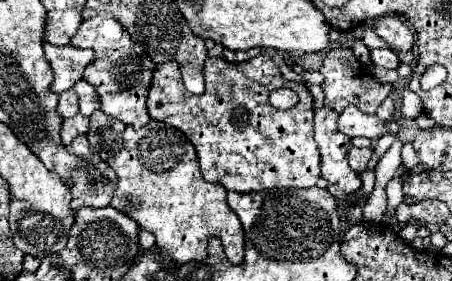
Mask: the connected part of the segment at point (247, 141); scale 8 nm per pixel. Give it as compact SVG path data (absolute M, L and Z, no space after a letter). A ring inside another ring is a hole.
M264 54L242 64L234 64L224 58L208 58L202 72L206 80L206 92L202 96L194 96L188 90L184 90L180 64L176 60L158 64L154 70L152 88L148 92L148 114L154 120L170 124L188 136L188 140L194 144L198 152L198 162L204 180L222 184L226 190L234 190L234 192L258 192L258 190L288 188L288 186L294 188L316 186L316 180L320 178L320 156L312 136L314 102L308 88L300 82L286 80L278 70L278 66ZM278 86L290 86L292 90L296 90L298 104L294 108L276 110L268 102L270 90Z

